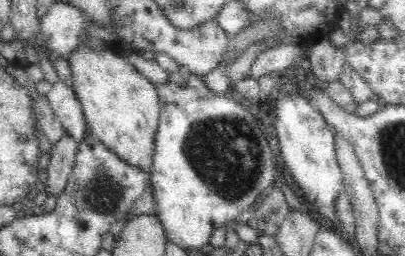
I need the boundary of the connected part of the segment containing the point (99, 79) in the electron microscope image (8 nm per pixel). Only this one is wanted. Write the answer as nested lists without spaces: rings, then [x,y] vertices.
[[[91,38],[66,56],[72,76],[72,89],[81,103],[86,122],[95,138],[109,147],[119,160],[123,159],[133,167],[141,167],[149,174],[160,115],[157,87],[129,64],[121,53],[113,52],[109,46],[100,46],[99,43],[100,41]]]

